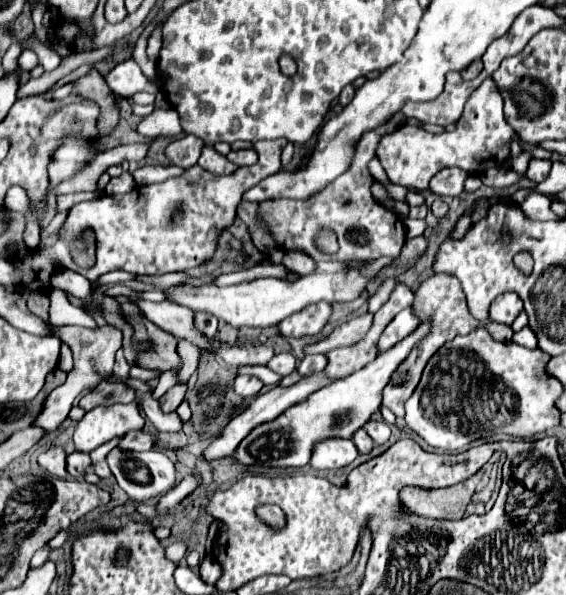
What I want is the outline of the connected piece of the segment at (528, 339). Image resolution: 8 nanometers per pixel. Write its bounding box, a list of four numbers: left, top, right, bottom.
[513,326,537,348]

